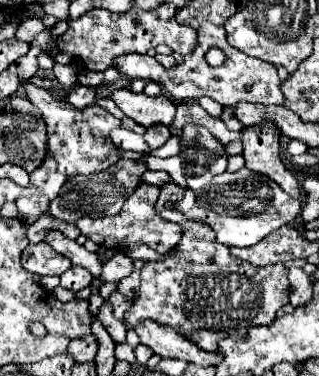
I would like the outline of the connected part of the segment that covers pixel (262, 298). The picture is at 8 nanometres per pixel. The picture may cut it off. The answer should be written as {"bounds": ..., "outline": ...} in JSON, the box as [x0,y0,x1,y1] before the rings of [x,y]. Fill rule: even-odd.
{"bounds":[124,184,291,352],"outline":[[[177,184],[161,186],[157,212],[165,220],[179,224],[183,236],[175,252],[165,256],[165,262],[157,260],[143,266],[139,295],[125,314],[124,323],[128,329],[134,329],[143,319],[167,323],[199,348],[213,352],[217,350],[217,342],[225,336],[245,336],[251,326],[271,324],[275,320],[275,312],[289,302],[291,284],[287,280],[285,264],[257,268],[245,260],[233,258],[229,248],[217,242],[207,224],[193,222],[179,210],[165,208],[165,202],[179,200],[181,196],[183,188]],[[157,266],[163,266],[163,270],[157,270]]]}

